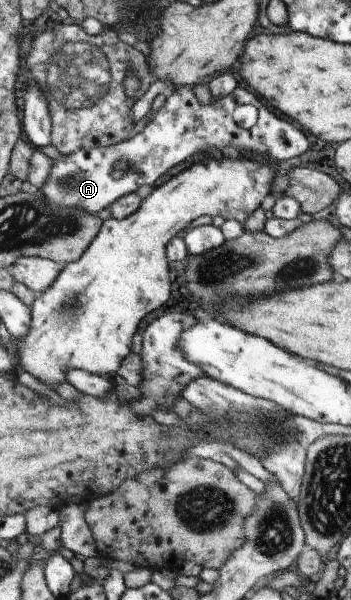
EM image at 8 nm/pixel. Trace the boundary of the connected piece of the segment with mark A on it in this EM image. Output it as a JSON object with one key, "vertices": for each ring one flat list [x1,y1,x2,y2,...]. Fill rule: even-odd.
{"vertices":[[191,87,174,88,165,98,164,104,149,120,148,124,142,128,135,136,124,139,115,145,100,146,100,148,79,148,75,153,62,155,59,159,54,159,52,172,46,184,41,190,45,202,63,209,78,209,95,215,102,208,114,204,116,200,125,194,134,193,142,184,154,186,158,176,162,176,164,172,168,172,170,168,188,162,190,158,194,158,198,152,202,150,210,150,210,148,224,148,224,146,234,146,240,152,256,152,256,154,264,154,272,160,283,161,287,164,291,160,296,162,300,154,304,154,308,150,308,142,306,136,292,126,286,120,280,120,278,116,274,116,254,94,244,90,244,88,236,87,228,96,214,99,211,98,211,104,204,105,198,103],[240,104,252,104,257,110,257,120,255,124,248,128,240,128,232,119,232,114,236,110,236,106]]}

